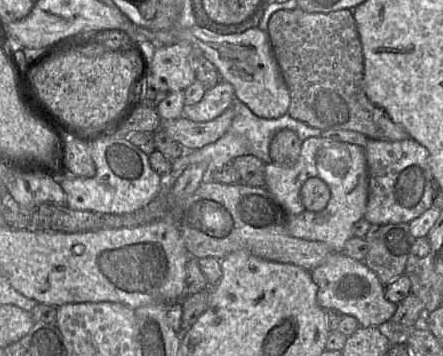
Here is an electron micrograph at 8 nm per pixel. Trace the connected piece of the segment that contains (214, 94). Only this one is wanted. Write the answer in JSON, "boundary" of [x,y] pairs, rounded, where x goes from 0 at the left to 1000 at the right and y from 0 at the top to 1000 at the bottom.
{"boundary":[[[499,225],[467,253],[442,292],[415,298],[411,329],[438,343],[470,343],[497,326],[530,278],[528,244]]]}

